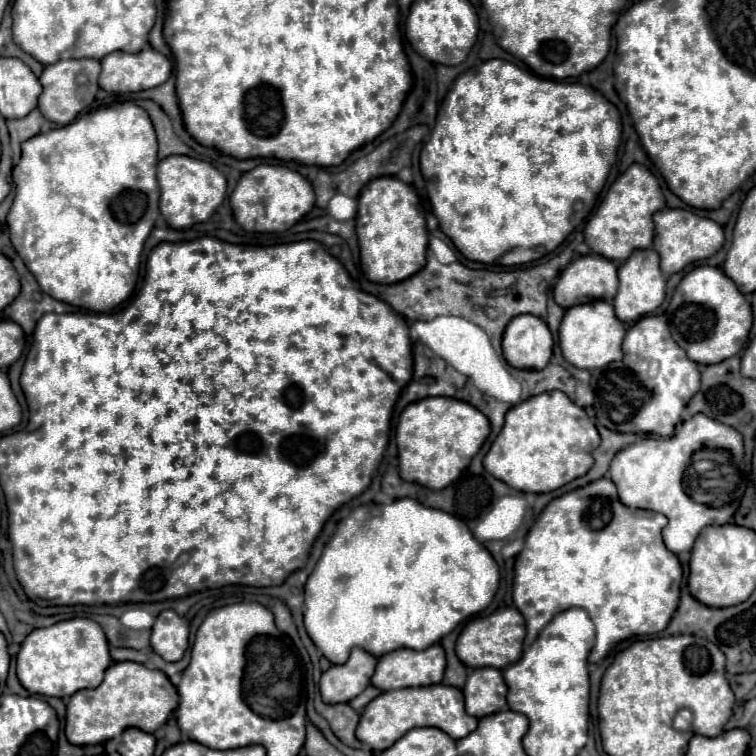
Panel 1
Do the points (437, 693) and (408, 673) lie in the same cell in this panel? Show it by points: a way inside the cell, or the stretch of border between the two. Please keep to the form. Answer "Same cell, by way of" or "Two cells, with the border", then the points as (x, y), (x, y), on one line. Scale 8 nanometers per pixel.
Two cells, with the border (381, 691), (397, 690), (400, 688), (407, 687), (429, 686), (432, 684), (442, 683)

